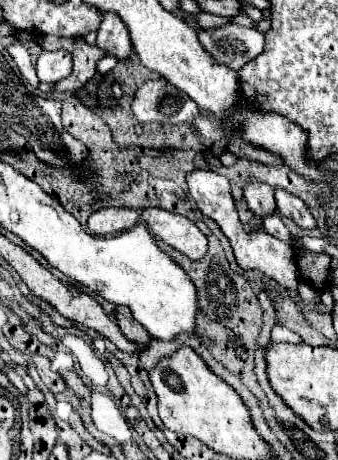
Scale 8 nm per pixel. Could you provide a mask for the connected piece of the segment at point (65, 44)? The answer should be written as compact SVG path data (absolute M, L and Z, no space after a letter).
M46 36L38 40L42 50L66 50L72 52L74 60L74 70L72 74L56 84L56 90L60 92L76 92L80 90L94 74L96 74L96 64L100 58L106 56L106 52L100 52L98 46L90 46L86 40L78 38L56 38L56 36Z

